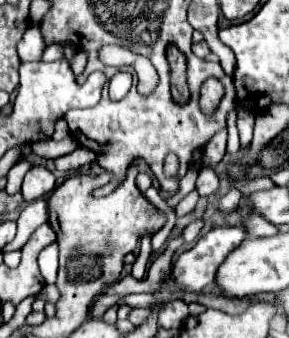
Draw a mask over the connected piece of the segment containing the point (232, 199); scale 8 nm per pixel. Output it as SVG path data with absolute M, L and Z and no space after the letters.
M229 190L225 196L219 198L219 204L217 204L217 212L221 214L231 214L239 208L241 204L241 194L237 190Z

